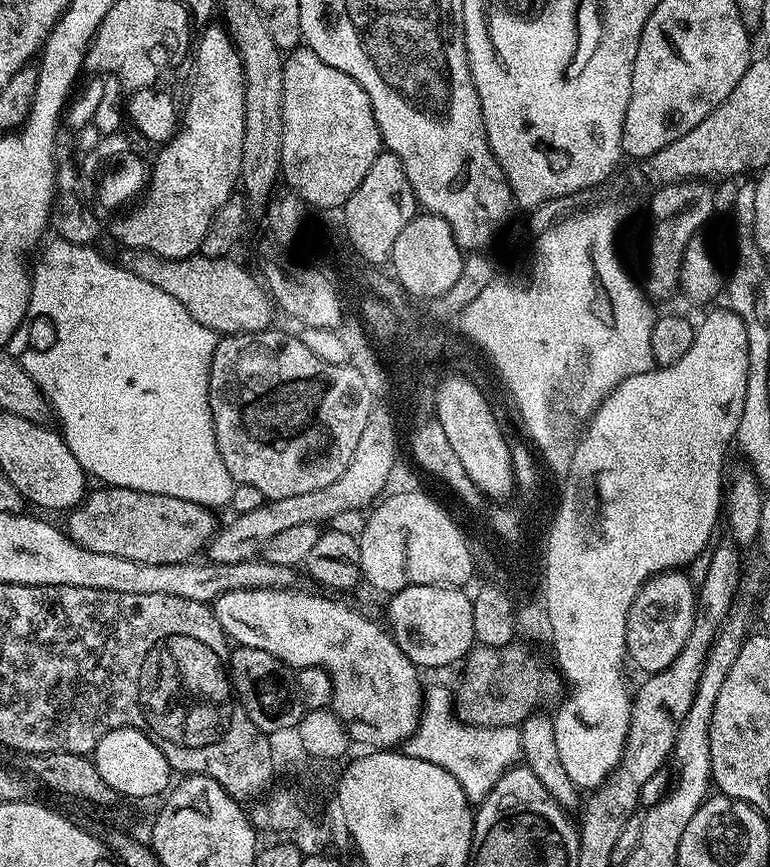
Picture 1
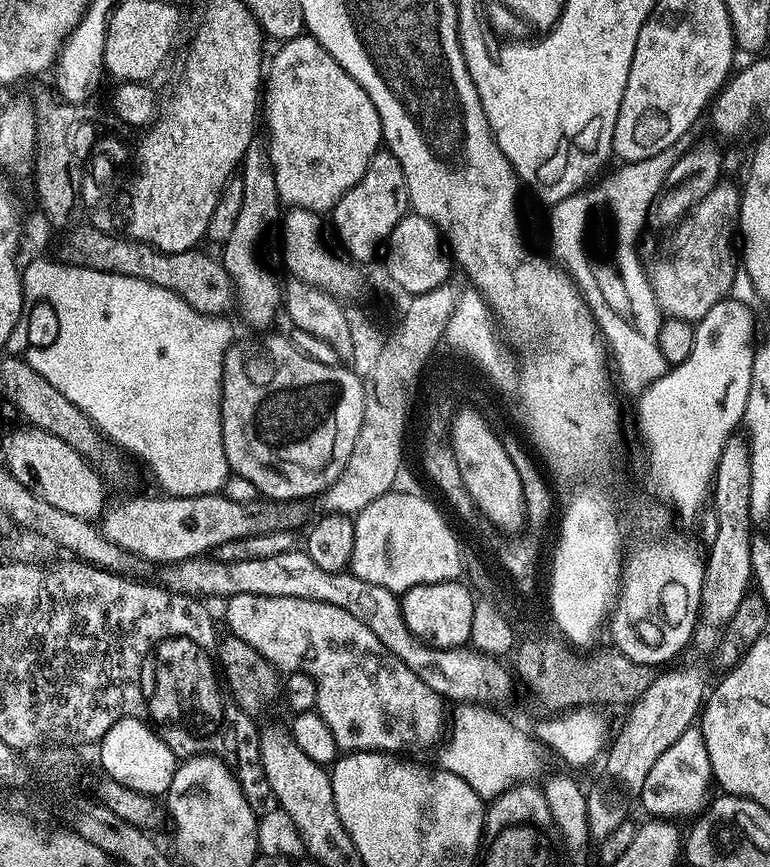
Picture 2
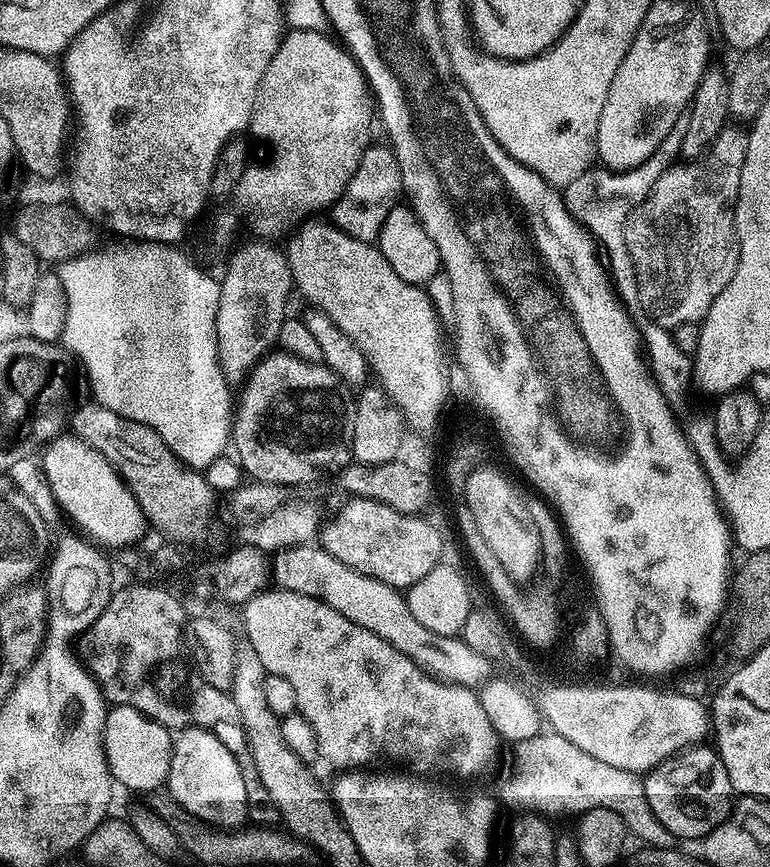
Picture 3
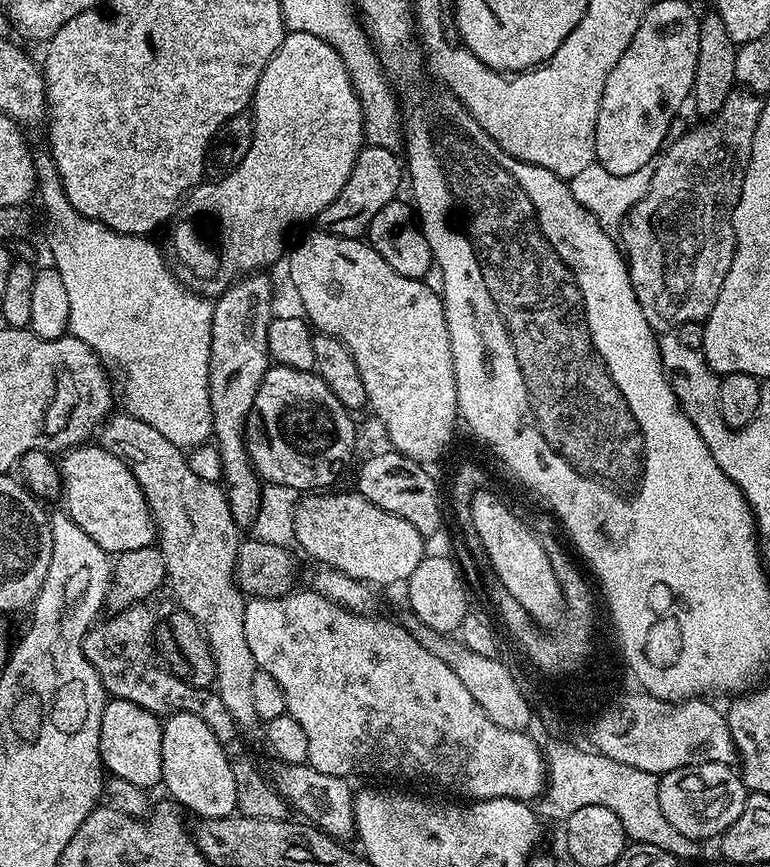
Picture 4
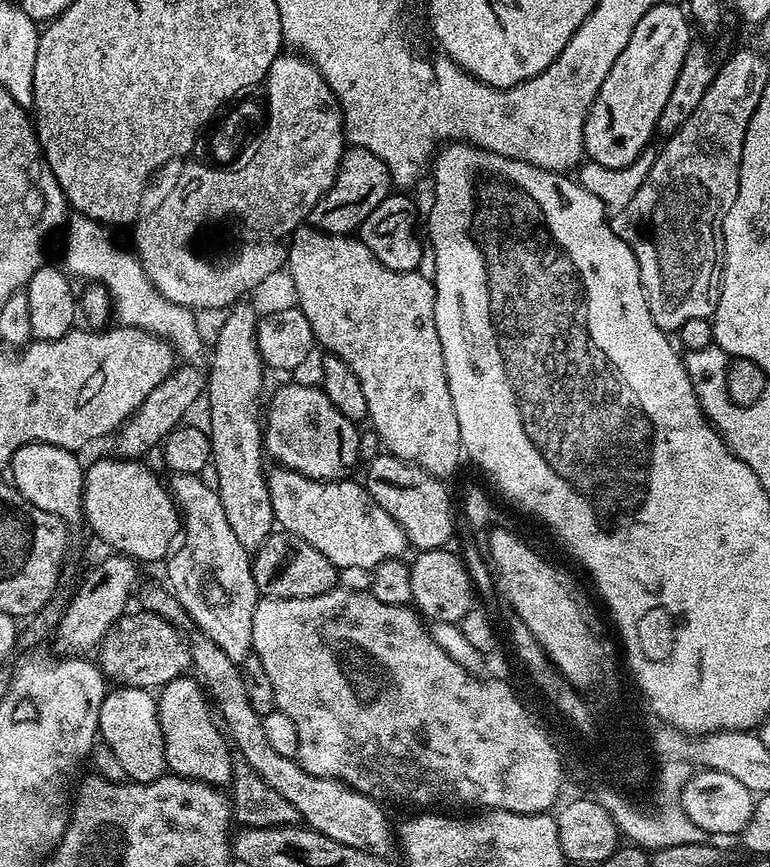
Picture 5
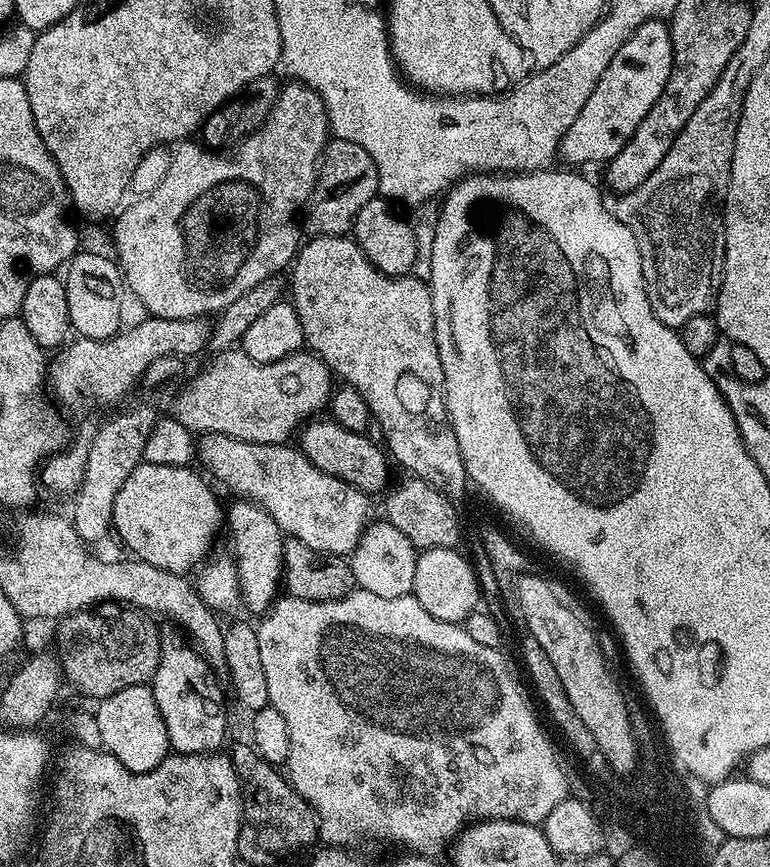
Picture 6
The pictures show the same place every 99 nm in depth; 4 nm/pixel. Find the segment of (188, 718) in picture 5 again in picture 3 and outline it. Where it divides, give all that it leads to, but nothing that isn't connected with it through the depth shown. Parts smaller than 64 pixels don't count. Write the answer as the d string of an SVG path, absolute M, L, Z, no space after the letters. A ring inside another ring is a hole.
M187 727L175 737L170 758L170 774L166 791L173 796L192 816L211 824L220 830L236 830L248 817L248 795L242 770L222 746L215 731L207 727Z

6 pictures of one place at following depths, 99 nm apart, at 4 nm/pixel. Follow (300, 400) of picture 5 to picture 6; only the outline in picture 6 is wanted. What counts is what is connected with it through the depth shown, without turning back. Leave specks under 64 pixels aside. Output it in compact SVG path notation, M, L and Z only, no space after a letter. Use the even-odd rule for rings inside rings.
M313 418L299 429L298 440L300 436L300 444L298 443L298 448L299 451L304 453L304 457L314 466L318 466L318 470L322 470L326 474L354 486L359 492L373 494L372 492L381 491L380 493L383 493L390 484L390 479L388 480L388 464L390 465L390 460L385 449L379 443L376 445L374 441L367 440L369 438L367 435L346 430L336 420L331 418L320 419L324 418Z

